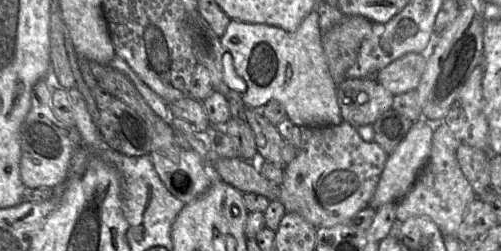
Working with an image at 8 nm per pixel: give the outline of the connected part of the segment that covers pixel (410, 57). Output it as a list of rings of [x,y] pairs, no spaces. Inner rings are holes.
[[[407,53],[376,73],[376,80],[393,95],[416,90],[425,71],[421,53]]]

